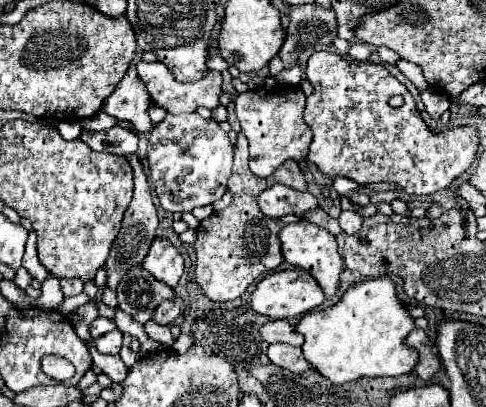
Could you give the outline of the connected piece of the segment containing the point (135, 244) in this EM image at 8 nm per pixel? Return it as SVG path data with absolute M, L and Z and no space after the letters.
M130 154L127 156L129 164L133 166L133 172L135 172L135 192L133 192L133 200L125 212L125 218L123 218L123 226L111 246L111 254L107 258L107 286L109 288L117 288L121 276L135 264L141 264L143 258L147 256L149 252L149 246L155 238L155 230L157 230L157 208L153 204L153 198L151 198L151 190L149 190L149 184L147 184L147 176L145 176L145 170L143 170L143 162L137 154Z

